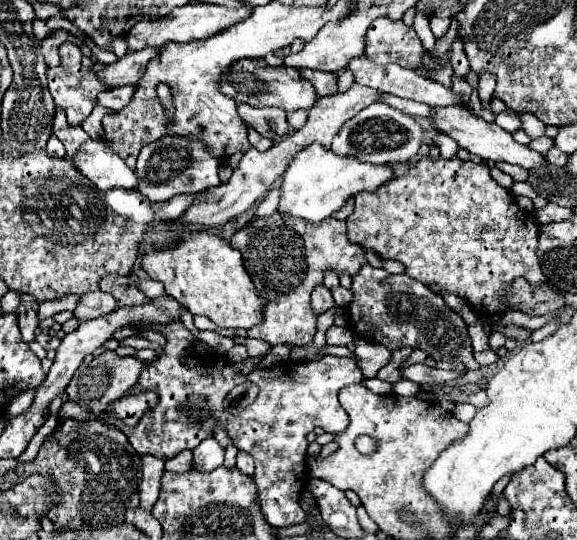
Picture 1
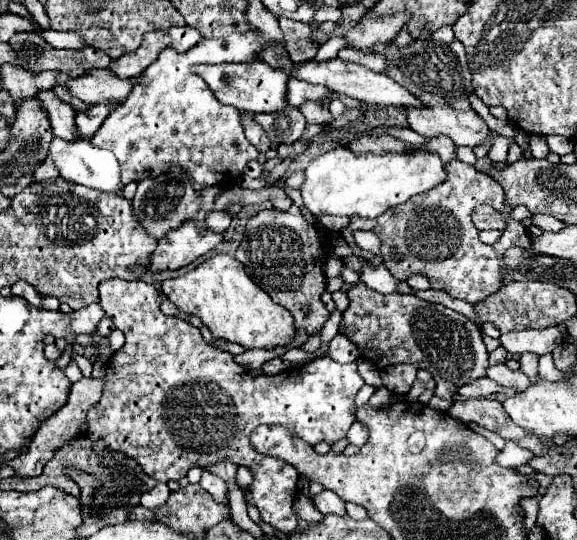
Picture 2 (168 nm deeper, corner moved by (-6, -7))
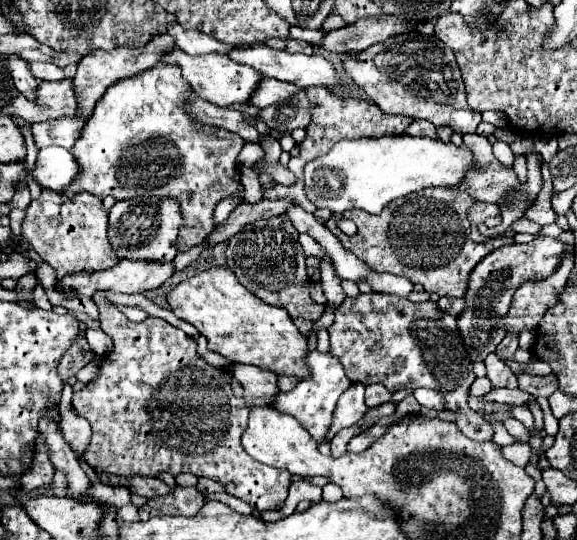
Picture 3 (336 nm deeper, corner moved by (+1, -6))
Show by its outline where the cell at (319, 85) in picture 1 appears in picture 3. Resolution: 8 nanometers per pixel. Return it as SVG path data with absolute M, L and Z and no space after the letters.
M263 78L261 84L257 86L257 96L253 96L253 104L257 108L265 108L271 104L277 104L289 96L299 94L301 88L297 88L295 84L283 82L283 80L273 80L273 78Z

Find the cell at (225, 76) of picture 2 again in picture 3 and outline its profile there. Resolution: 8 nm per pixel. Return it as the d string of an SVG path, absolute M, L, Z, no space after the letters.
M175 48L169 56L165 56L165 60L161 60L165 64L177 64L183 72L183 78L191 84L191 88L195 90L195 94L211 104L217 106L239 106L239 104L247 104L253 96L253 92L257 90L257 84L261 82L261 74L245 64L239 64L235 60L231 60L229 56L223 54L205 54L205 56L189 56L185 52L181 52L179 48Z

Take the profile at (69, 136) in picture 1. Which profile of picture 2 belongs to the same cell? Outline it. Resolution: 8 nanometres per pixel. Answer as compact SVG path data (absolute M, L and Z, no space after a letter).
M38 91L36 97L40 97L40 105L44 105L44 111L48 111L52 133L64 141L72 141L76 137L76 125L74 125L74 115L76 111L72 105L56 99L54 91Z

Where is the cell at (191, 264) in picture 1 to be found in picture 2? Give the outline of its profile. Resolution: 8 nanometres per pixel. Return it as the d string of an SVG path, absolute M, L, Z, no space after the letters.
M214 255L182 277L164 281L162 293L180 311L200 317L214 337L222 337L246 349L286 347L296 337L292 315L284 307L276 305L256 283L252 283L244 273L244 267L230 255Z

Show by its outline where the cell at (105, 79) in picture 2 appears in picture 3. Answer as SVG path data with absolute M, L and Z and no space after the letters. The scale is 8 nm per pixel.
M57 80L57 82L41 82L39 86L39 98L37 104L25 100L25 96L17 96L9 102L9 108L5 108L5 114L9 116L21 116L27 122L41 122L41 120L53 120L57 116L67 116L77 112L77 94L73 88L73 80Z

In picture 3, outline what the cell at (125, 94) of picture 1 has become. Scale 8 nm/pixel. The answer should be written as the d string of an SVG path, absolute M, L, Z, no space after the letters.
M61 116L55 120L45 120L45 122L37 122L31 124L33 130L33 140L37 144L37 148L49 146L49 144L57 144L63 148L73 148L77 138L83 132L87 118L85 116Z

